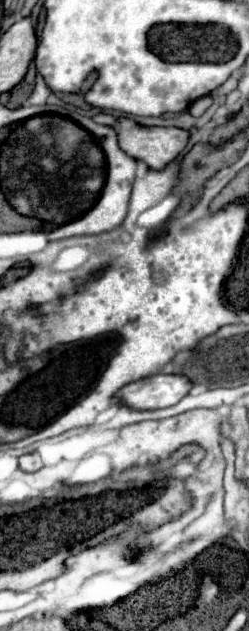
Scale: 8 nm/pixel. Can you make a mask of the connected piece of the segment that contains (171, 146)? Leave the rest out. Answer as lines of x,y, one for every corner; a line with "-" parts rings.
118,119
120,149
144,161
150,169
164,169
188,143
188,131
178,127
142,127
132,119

